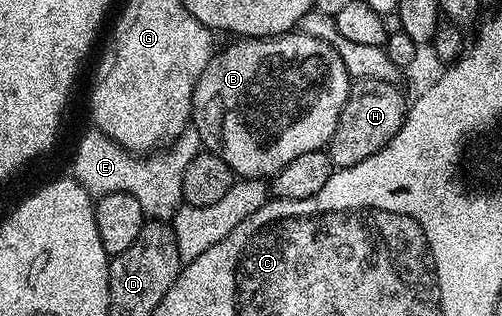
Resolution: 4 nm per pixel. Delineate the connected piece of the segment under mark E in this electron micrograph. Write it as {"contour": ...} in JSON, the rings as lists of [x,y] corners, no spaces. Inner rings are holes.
{"contour":[[[93,127],[77,145],[71,175],[94,199],[122,191],[124,194],[135,196],[146,218],[153,221],[167,221],[183,203],[183,173],[202,149],[201,136],[195,129],[189,127],[174,141],[170,148],[171,153],[163,151],[158,155],[144,157],[132,155],[121,145],[115,144],[105,133]]]}

